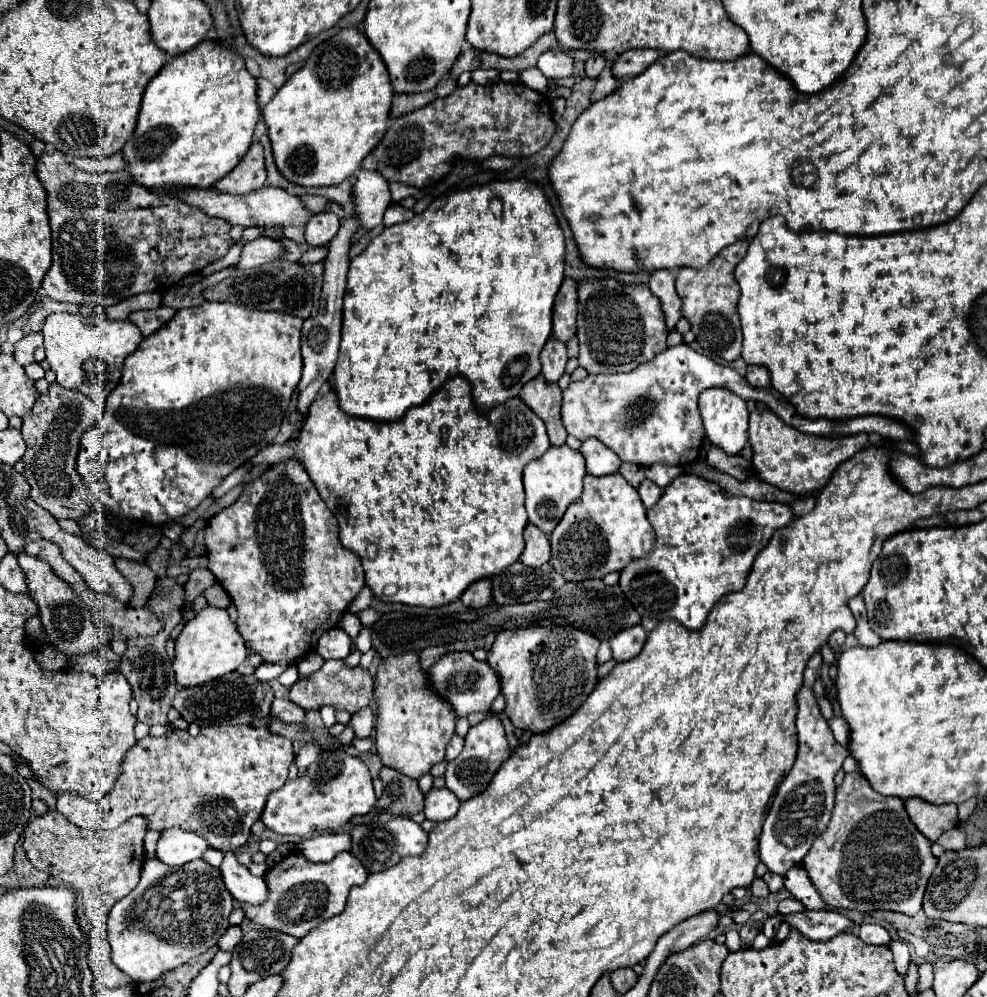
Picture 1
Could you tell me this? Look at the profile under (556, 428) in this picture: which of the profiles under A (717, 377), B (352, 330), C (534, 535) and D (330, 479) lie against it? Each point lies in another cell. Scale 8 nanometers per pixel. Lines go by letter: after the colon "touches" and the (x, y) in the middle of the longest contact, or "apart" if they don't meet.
A: touches (560, 413)
B: touches (527, 382)
C: apart
D: touches (537, 416)

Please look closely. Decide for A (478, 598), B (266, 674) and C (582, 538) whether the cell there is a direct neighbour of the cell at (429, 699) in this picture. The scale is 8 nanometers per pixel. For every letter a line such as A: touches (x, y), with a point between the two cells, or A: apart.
A: apart
B: apart
C: apart

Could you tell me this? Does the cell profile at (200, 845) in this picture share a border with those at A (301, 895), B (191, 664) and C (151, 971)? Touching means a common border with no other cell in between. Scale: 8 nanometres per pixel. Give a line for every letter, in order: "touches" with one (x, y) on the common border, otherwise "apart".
A: apart
B: apart
C: touches (176, 865)

